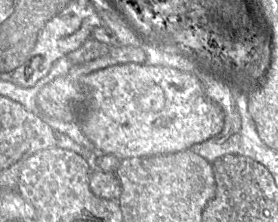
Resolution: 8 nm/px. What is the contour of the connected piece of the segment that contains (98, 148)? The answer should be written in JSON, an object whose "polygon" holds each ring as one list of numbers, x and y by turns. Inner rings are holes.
{"polygon":[[136,63,118,64,94,71,84,76,82,78,82,85,85,89,85,94,82,102,76,105,77,122,82,133,93,143,95,152,99,154,112,154,122,160,125,158,177,153,190,149,193,145,218,135,224,127,224,111,217,102,213,101,205,94,199,79,191,73,175,68]]}

